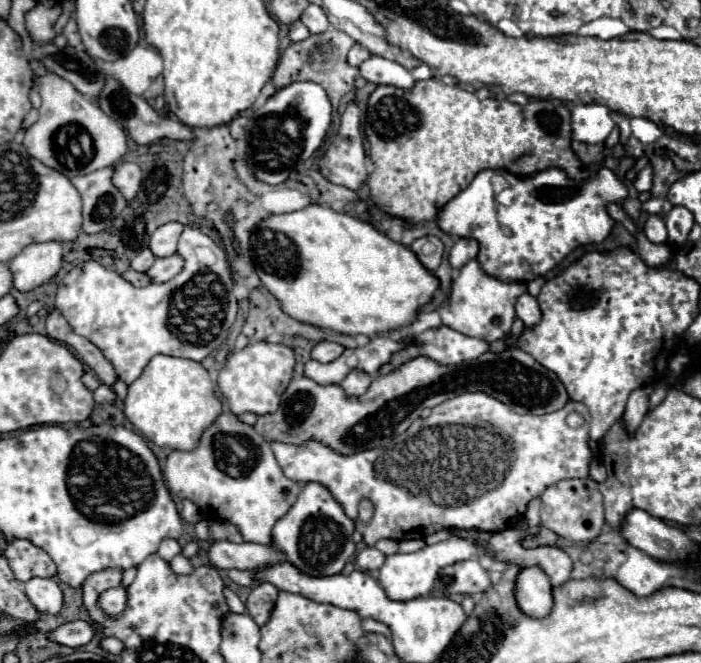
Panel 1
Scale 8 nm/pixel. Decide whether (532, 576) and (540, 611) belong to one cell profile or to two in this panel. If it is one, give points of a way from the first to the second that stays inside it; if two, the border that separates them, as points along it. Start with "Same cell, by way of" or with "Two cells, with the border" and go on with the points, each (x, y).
Same cell, by way of (534, 594)

